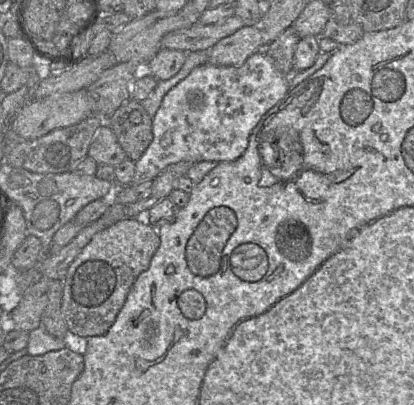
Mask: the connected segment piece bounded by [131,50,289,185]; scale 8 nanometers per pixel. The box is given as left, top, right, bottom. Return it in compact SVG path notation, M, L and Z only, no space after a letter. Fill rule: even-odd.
M265 50L251 55L241 66L216 66L205 63L195 67L164 96L152 120L153 140L135 162L131 185L153 181L169 165L178 162L234 161L245 152L251 131L262 116L274 107L288 92L288 77L273 66Z

